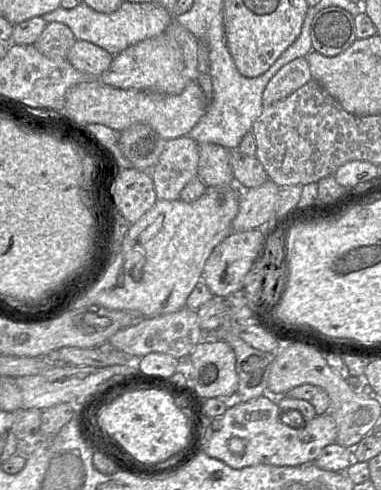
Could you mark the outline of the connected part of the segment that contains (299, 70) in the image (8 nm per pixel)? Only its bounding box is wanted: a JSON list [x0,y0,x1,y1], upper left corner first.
[263,57,313,108]

